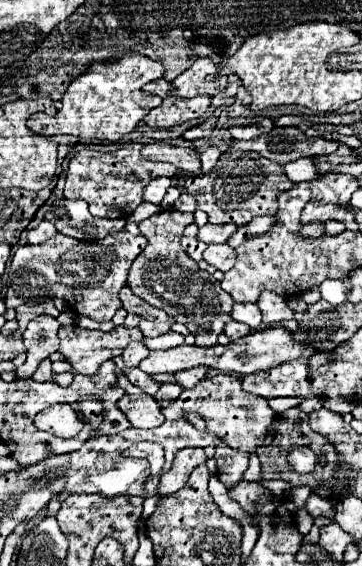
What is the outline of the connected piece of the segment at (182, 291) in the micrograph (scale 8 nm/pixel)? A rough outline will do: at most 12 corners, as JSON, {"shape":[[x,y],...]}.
{"shape":[[193,213],[141,221],[127,285],[209,347],[235,301],[183,251]]}

